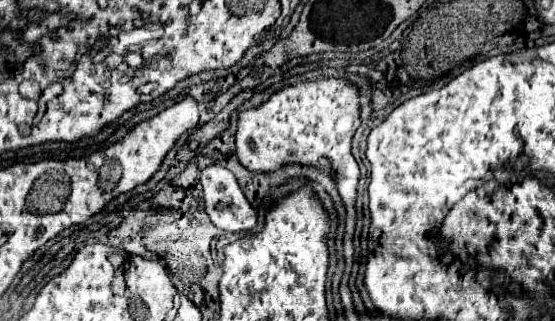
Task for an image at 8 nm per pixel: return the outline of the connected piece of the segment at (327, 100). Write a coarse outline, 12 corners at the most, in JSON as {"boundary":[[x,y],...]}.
{"boundary":[[345,79],[285,87],[239,113],[251,173],[329,171],[353,265],[359,97]]}

